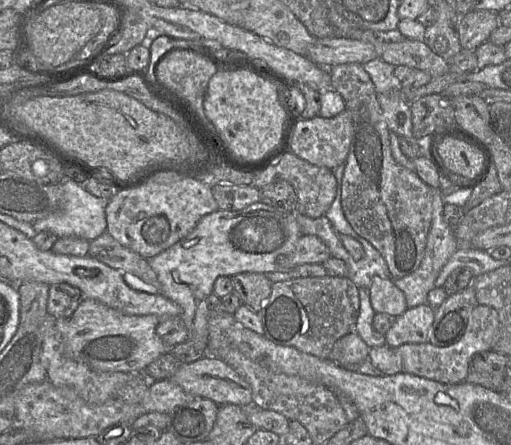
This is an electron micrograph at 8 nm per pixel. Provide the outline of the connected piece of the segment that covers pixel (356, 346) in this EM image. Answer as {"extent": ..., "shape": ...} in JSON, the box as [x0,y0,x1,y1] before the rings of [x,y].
{"extent":[327,331,370,371],"shape":[[[353,331],[334,344],[327,360],[344,369],[358,371],[358,367],[368,360],[370,349],[358,334]]]}

